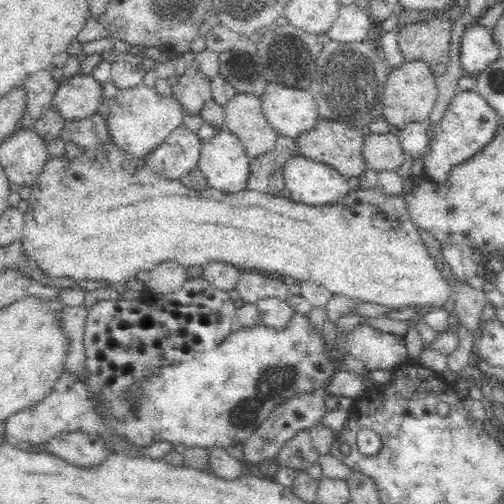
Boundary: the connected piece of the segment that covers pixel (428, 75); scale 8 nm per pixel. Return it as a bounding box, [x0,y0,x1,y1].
[383,59,438,127]

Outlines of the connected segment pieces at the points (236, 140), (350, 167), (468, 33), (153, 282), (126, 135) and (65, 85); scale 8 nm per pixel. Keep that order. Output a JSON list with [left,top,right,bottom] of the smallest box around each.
[[198,130,251,193],[296,118,370,178],[460,21,503,73],[146,259,188,293],[107,83,190,157],[54,72,105,118]]

